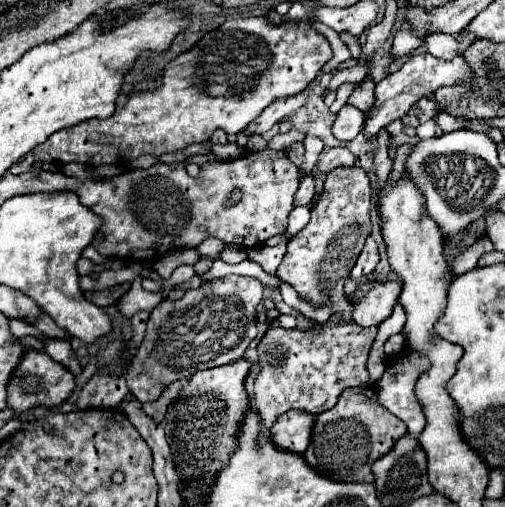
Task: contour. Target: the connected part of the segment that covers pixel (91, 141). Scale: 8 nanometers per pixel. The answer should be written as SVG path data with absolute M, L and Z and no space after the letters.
M248 17L248 19L228 19L226 23L222 23L218 29L206 33L190 51L186 53L180 53L176 59L168 61L166 65L166 71L164 71L164 83L158 87L158 89L152 89L152 91L140 91L140 93L132 93L132 95L124 95L116 101L116 111L112 117L108 119L88 119L88 121L82 121L74 127L68 127L68 129L62 129L62 131L56 131L54 135L48 137L48 141L44 141L42 145L38 145L32 155L36 161L76 161L76 163L88 163L88 165L122 165L122 163L128 163L144 153L150 153L150 155L162 155L162 153L176 153L192 143L202 143L202 141L208 141L210 135L216 131L216 129L224 129L226 133L240 133L242 129L246 129L262 111L266 105L270 105L274 99L280 99L280 97L290 97L290 95L296 95L300 93L302 89L308 87L308 83L312 83L318 73L322 71L322 67L326 65L326 61L332 59L332 49L328 45L328 39L324 35L320 35L310 23L302 21L302 23L280 23L280 25L272 25L266 17Z

